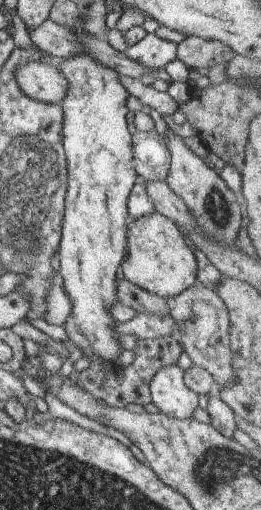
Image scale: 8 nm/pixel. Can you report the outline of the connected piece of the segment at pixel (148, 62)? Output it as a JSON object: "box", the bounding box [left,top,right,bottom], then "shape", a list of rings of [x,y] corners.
{"box":[124,33,176,69],"shape":[[[146,33],[143,39],[130,45],[124,52],[127,57],[142,63],[147,69],[158,69],[176,59],[176,44],[163,40],[154,33]]]}

